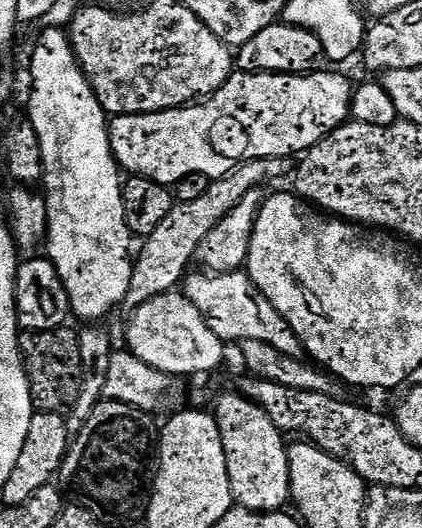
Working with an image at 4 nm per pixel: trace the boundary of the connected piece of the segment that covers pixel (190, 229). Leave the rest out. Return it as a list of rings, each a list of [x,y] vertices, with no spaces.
[[[249,159],[233,167],[229,175],[215,180],[197,200],[189,203],[177,202],[172,211],[143,240],[144,248],[141,249],[140,256],[135,256],[133,277],[122,302],[123,306],[135,309],[146,301],[173,290],[185,278],[189,270],[188,262],[193,262],[196,249],[203,238],[222,221],[224,215],[230,213],[244,194],[259,188],[263,179],[276,181],[276,171],[280,171],[280,163],[272,163],[269,159]]]

